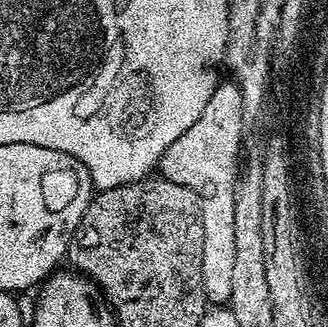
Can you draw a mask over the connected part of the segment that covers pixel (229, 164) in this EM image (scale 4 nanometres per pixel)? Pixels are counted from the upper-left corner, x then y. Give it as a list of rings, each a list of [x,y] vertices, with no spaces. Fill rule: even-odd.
[[[221,81],[216,87],[210,104],[166,148],[160,158],[159,177],[174,184],[182,184],[195,190],[200,198],[204,217],[204,251],[202,252],[202,284],[209,303],[231,303],[234,292],[234,204],[238,193],[238,170],[236,157],[240,154],[240,137],[244,134],[246,123],[242,112],[242,92],[235,81]]]

